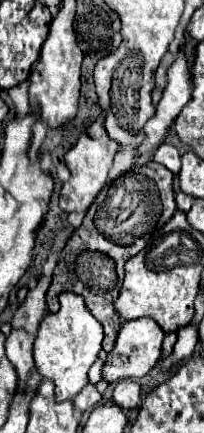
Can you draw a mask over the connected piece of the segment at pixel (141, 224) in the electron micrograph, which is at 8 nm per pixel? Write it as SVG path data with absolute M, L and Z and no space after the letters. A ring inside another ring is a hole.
M150 161L142 167L134 167L132 171L112 181L106 191L92 203L82 225L72 233L62 251L62 257L54 269L52 285L46 293L50 313L58 311L58 295L62 291L68 289L82 295L88 311L104 327L102 349L110 353L120 329L120 317L114 311L114 299L118 297L116 279L122 275L128 257L146 247L158 219L160 225L164 225L174 215L174 211L176 201L172 191L172 173L158 163Z

